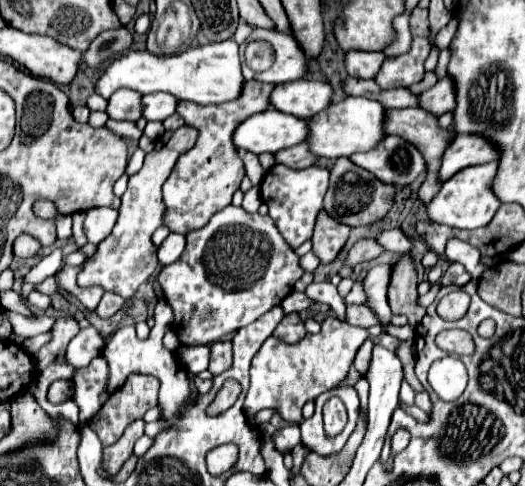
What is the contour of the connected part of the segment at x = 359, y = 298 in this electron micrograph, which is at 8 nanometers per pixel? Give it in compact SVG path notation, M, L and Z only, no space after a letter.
M358 279L352 287L352 291L348 293L348 297L344 299L344 303L350 305L350 303L356 303L356 305L366 305L368 303L368 297L364 293L364 279Z

